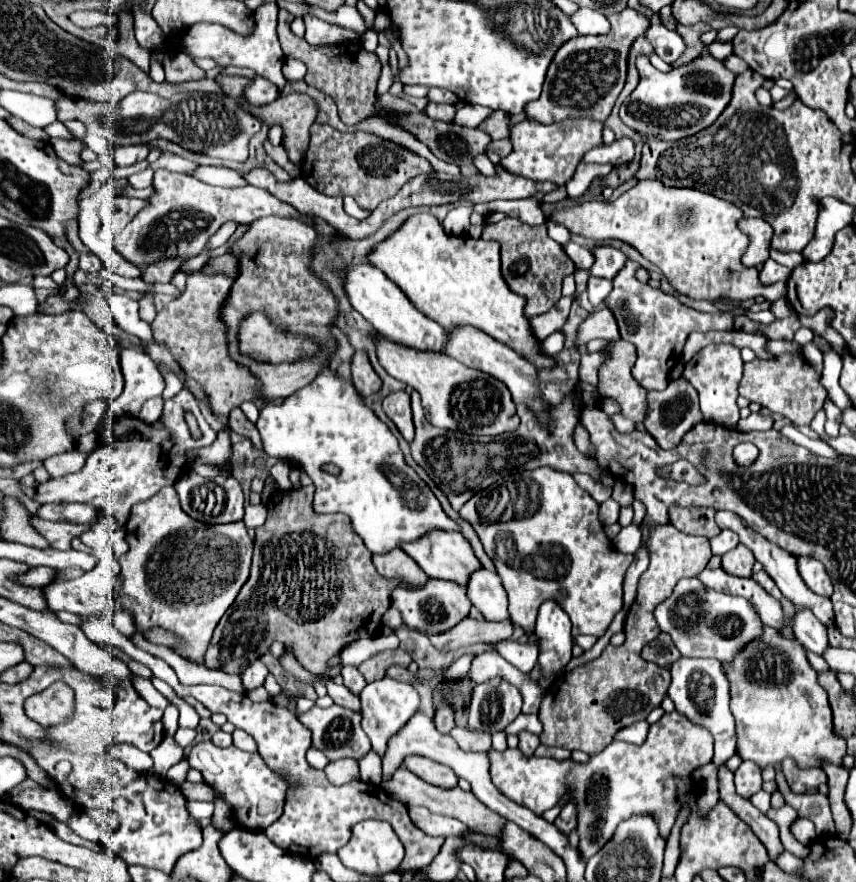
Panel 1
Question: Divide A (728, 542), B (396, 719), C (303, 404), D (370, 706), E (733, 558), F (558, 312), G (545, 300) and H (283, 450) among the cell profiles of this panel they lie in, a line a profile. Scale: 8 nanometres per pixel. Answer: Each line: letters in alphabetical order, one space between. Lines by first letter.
A
B D
C H
E
F
G

